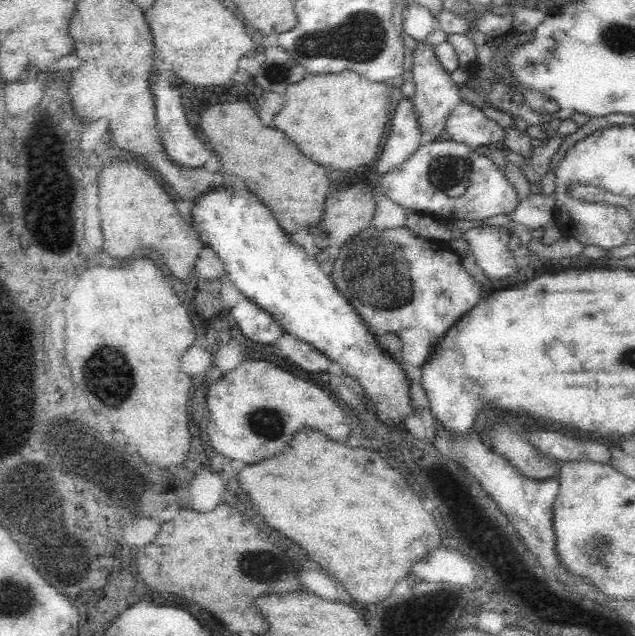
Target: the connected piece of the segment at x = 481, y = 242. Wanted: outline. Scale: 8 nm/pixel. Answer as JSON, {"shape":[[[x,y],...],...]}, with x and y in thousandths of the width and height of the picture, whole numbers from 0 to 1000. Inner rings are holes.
{"shape":[[[751,354],[729,366],[729,379],[739,385],[737,398],[750,407],[750,415],[772,439],[792,439],[808,436],[820,426],[822,414],[802,392],[803,369],[795,357],[776,357],[776,354]]]}

